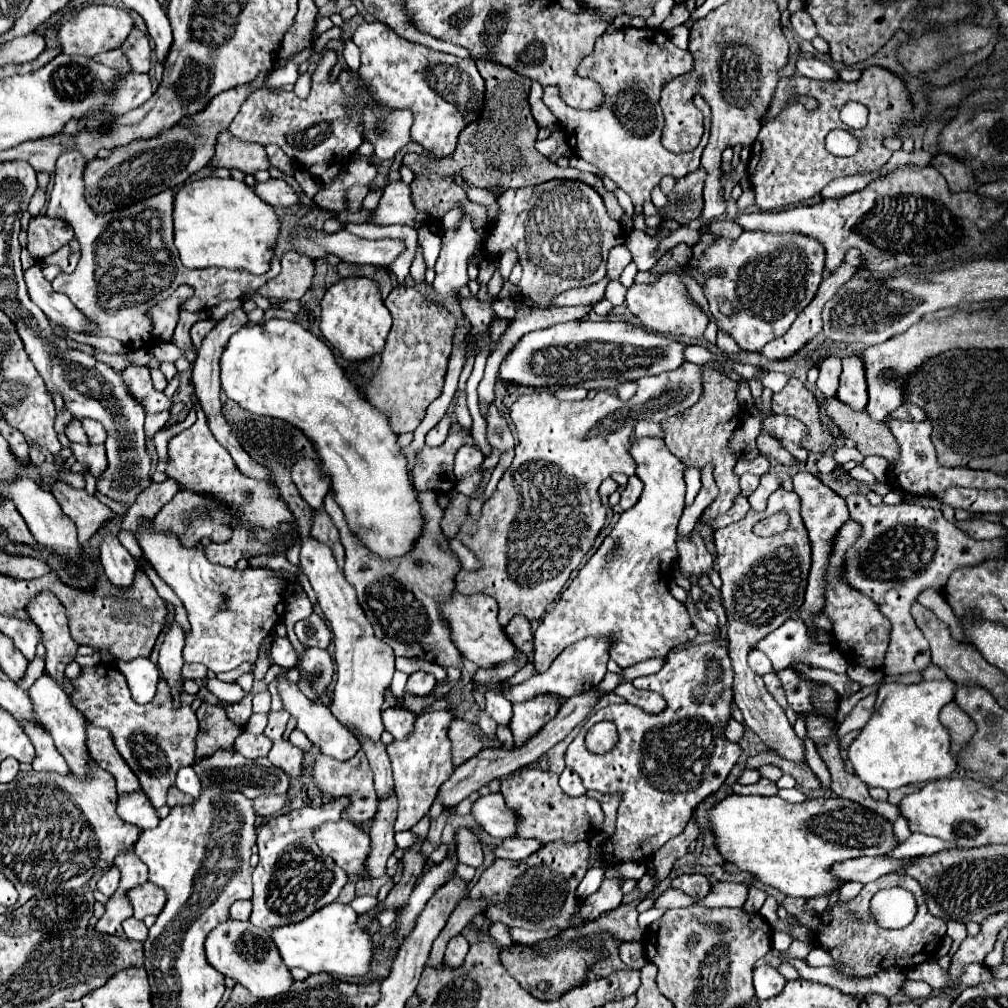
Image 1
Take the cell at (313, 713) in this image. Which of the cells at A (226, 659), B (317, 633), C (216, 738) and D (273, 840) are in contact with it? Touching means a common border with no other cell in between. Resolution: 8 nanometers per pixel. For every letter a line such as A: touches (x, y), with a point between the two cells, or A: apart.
A: apart
B: apart
C: apart
D: apart

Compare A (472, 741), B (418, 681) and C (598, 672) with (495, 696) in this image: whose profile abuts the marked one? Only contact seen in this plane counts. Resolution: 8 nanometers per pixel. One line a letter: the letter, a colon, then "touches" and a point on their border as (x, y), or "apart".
A: apart
B: apart
C: touches (505, 698)

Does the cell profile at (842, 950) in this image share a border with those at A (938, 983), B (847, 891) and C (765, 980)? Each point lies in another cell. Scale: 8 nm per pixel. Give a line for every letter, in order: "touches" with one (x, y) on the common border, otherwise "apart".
A: touches (917, 964)
B: touches (859, 892)
C: apart

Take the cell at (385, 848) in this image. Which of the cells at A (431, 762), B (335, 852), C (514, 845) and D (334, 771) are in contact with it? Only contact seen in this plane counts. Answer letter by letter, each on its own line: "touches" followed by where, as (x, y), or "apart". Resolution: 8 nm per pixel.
A: touches (397, 809)
B: touches (367, 851)
C: apart
D: touches (375, 811)

